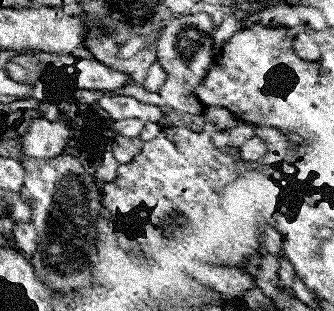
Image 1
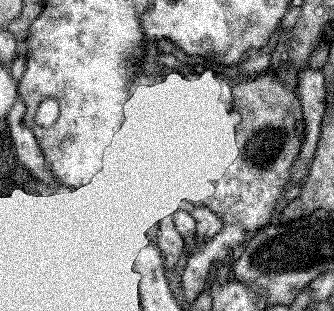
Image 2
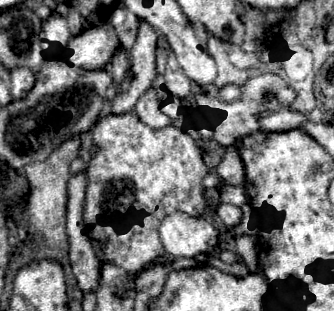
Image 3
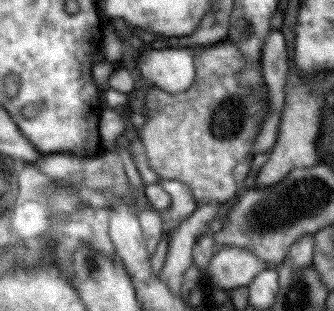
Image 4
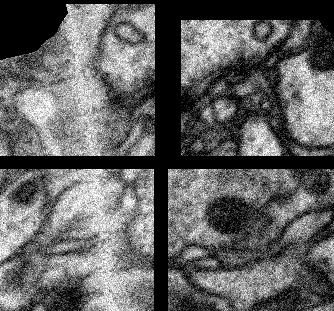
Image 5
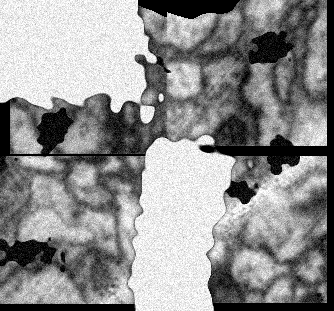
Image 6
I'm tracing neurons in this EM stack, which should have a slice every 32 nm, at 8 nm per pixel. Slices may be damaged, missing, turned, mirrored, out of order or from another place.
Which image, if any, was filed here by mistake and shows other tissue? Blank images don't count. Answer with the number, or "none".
none

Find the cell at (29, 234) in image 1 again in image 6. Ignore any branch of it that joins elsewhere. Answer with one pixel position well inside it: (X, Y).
(311, 270)

